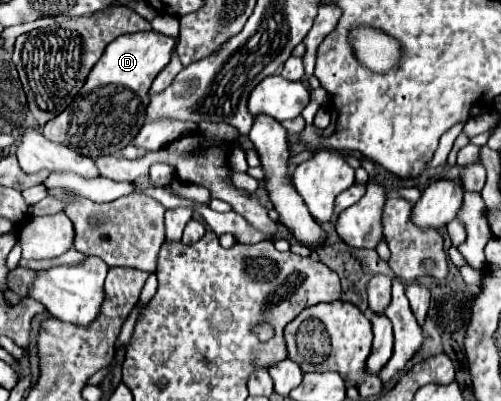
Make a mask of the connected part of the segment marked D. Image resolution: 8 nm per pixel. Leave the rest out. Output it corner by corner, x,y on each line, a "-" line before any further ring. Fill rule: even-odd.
156,31
126,33
114,39
90,71
82,91
74,97
70,107
44,125
42,135
48,141
74,147
74,151
92,159
122,151
134,141
140,127
146,123
150,83
168,65
174,43
172,37

